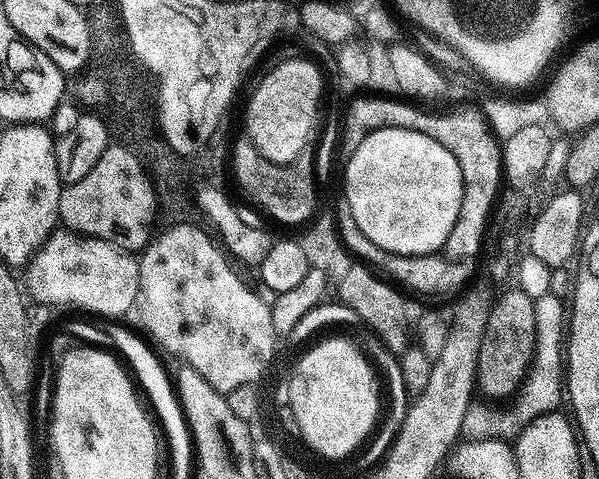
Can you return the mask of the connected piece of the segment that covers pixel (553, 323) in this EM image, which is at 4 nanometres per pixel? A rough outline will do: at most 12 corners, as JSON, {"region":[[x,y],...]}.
{"region":[[535,299],[534,363],[501,416],[471,419],[469,431],[517,433],[564,400],[568,308]]}

